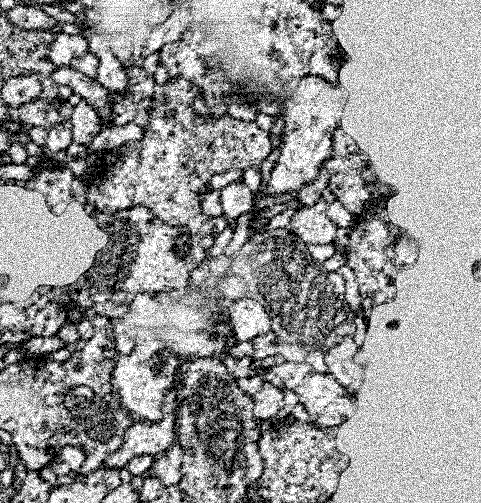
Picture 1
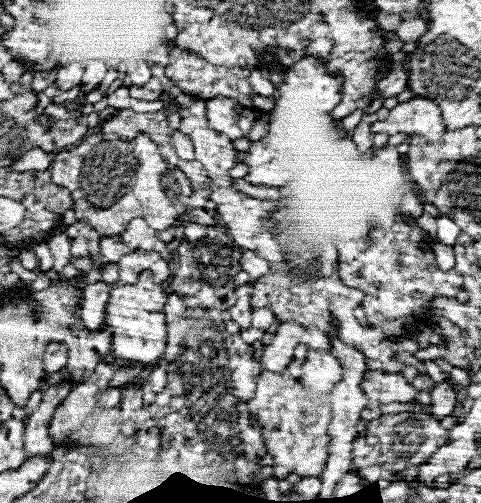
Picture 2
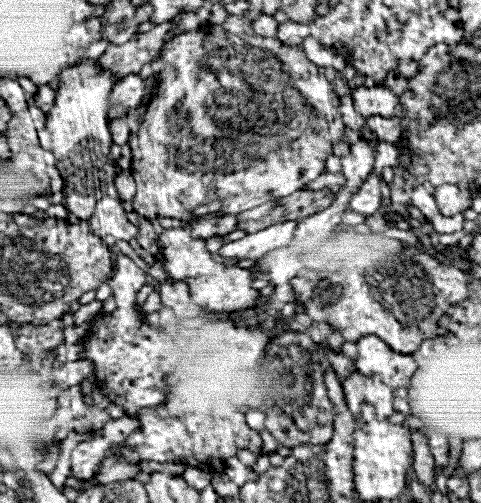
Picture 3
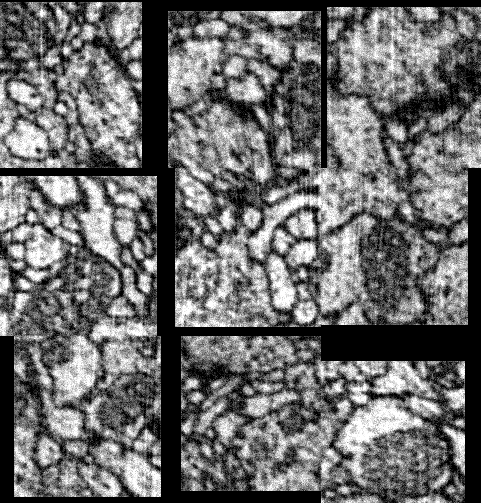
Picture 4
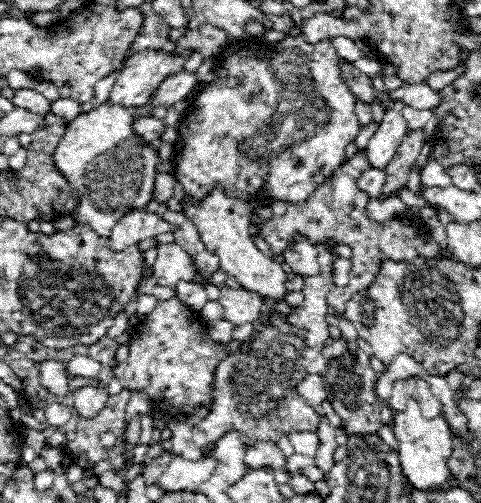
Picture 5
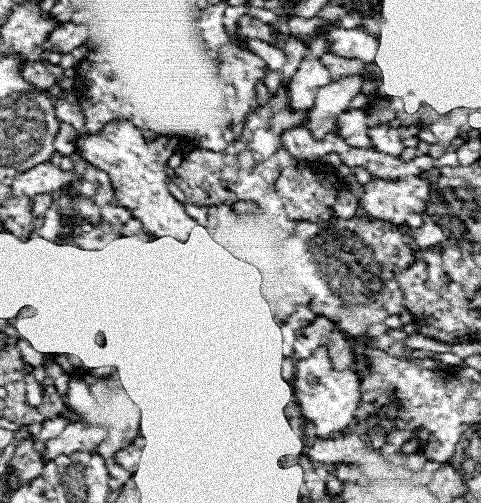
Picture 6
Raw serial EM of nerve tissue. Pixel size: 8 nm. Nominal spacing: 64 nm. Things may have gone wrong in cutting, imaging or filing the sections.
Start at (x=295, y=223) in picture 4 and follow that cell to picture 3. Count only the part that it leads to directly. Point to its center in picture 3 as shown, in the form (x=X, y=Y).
(x=382, y=101)

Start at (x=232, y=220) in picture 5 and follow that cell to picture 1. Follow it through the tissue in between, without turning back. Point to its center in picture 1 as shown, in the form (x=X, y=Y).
(x=311, y=114)

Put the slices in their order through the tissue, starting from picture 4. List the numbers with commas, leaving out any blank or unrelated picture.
4, 1, 6, 5, 2, 3

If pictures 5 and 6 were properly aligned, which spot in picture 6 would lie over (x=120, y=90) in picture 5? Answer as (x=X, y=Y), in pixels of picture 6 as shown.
(x=15, y=33)

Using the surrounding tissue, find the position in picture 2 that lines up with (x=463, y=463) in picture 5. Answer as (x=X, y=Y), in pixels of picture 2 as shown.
(x=101, y=331)

